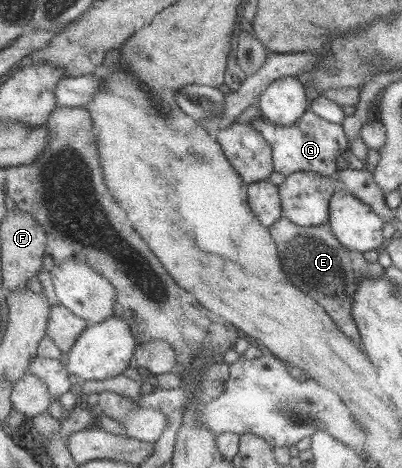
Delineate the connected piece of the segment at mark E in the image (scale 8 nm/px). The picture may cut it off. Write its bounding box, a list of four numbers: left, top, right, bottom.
[267,216,385,349]

